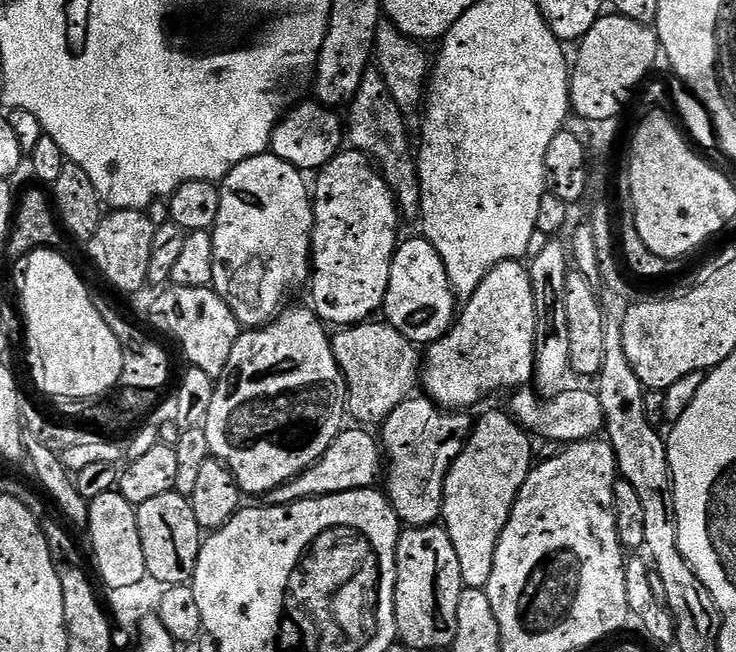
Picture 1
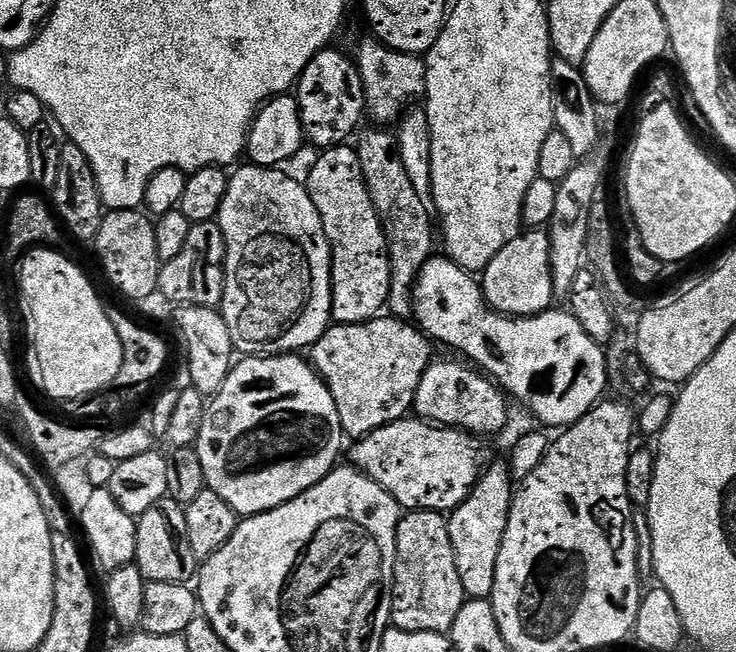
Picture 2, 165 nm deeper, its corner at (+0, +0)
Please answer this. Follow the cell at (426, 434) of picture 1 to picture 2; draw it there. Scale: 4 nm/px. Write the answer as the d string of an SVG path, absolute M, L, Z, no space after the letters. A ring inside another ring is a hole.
M459 359L439 360L429 364L426 374L422 374L422 382L418 382L415 415L437 426L459 428L461 432L471 432L481 438L498 435L508 424L510 405L509 397L500 385L483 371Z

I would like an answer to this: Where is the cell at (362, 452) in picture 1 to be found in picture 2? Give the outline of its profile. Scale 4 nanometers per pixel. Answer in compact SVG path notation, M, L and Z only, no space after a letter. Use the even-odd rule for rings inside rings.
M419 418L396 420L368 436L359 437L353 444L356 445L352 448L351 467L378 482L382 490L397 500L401 509L409 512L451 514L466 502L493 459L481 437Z

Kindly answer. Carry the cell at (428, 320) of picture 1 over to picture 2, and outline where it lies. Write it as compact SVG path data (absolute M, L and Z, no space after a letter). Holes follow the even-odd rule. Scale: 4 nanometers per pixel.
M444 254L426 261L412 292L412 316L429 340L461 352L456 353L461 357L469 356L464 358L495 380L513 401L521 400L542 423L563 430L605 399L610 373L602 345L582 330L571 311L556 311L515 318L495 312L486 302L481 281Z

